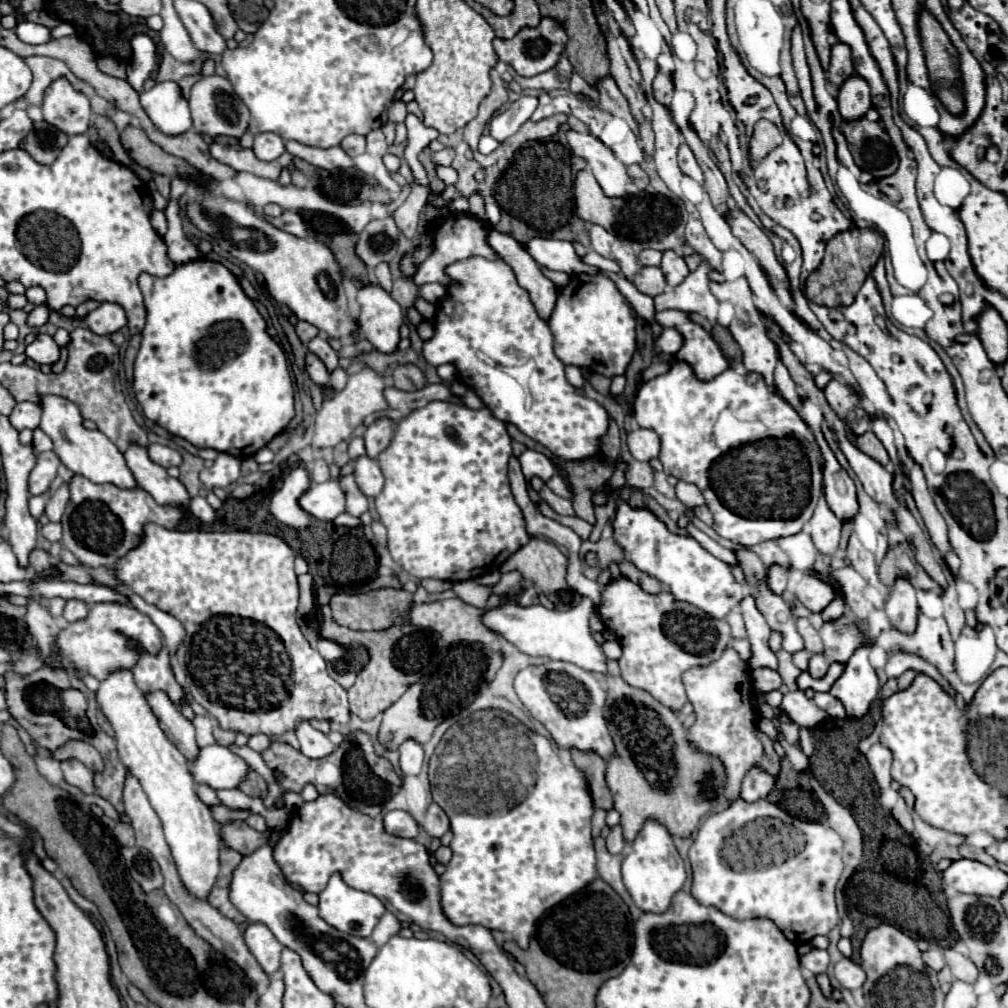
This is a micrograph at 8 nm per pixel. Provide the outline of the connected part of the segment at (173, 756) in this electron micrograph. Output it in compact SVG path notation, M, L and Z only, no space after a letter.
M116 670L106 680L100 682L96 690L96 700L116 732L118 758L126 770L142 784L152 808L164 826L166 842L178 866L178 874L196 898L206 900L210 888L218 876L218 852L220 852L220 826L212 818L210 808L198 798L194 776L190 776L188 760L178 752L178 748L168 740L158 724L146 696L134 684L130 670Z

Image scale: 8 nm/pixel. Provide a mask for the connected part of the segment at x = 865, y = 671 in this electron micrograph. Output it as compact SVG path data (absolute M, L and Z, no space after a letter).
M862 644L846 662L846 670L834 682L830 694L836 696L850 718L862 718L878 696L878 676L868 660L872 644Z

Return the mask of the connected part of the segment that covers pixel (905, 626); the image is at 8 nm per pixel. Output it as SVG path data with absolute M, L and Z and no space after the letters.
M898 578L886 602L886 616L892 628L900 632L914 632L918 620L916 590L906 578Z

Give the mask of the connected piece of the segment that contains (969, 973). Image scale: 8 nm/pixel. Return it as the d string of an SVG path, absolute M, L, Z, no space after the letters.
M946 950L946 964L952 970L956 980L974 982L978 976L978 968L970 960L966 960L962 954L958 954L956 950Z

